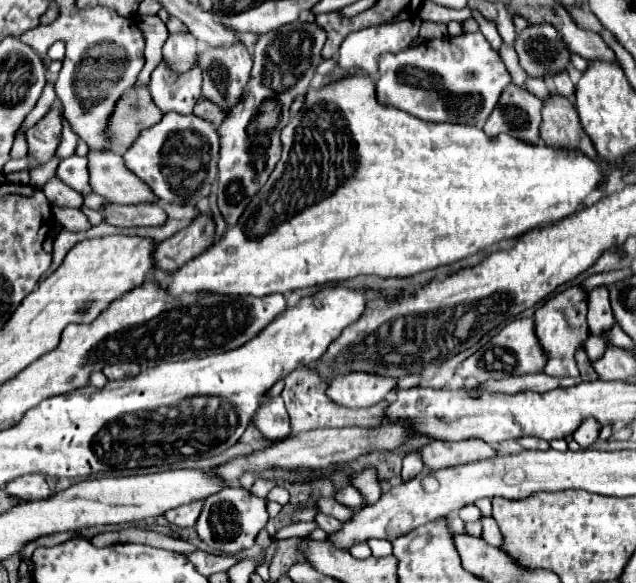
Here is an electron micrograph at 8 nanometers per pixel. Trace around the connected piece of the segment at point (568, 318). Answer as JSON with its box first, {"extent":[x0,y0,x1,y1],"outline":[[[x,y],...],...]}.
{"extent":[534,284,590,376],"outline":[[[582,284],[570,286],[564,292],[556,294],[556,298],[546,300],[534,314],[536,334],[540,338],[540,344],[544,352],[548,354],[548,364],[544,368],[550,376],[578,376],[578,364],[576,364],[576,350],[584,348],[590,328],[586,322],[586,308],[588,308],[588,290]]]}

